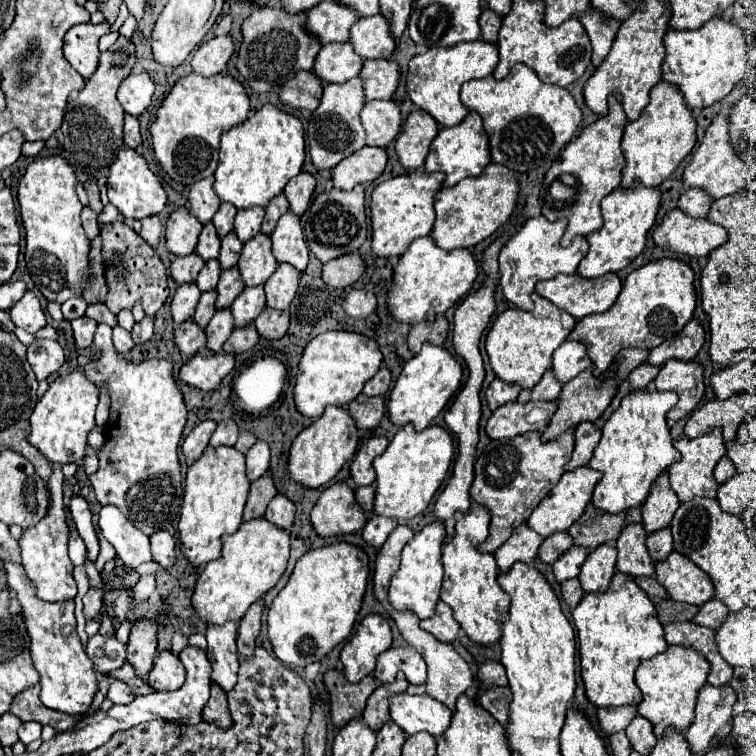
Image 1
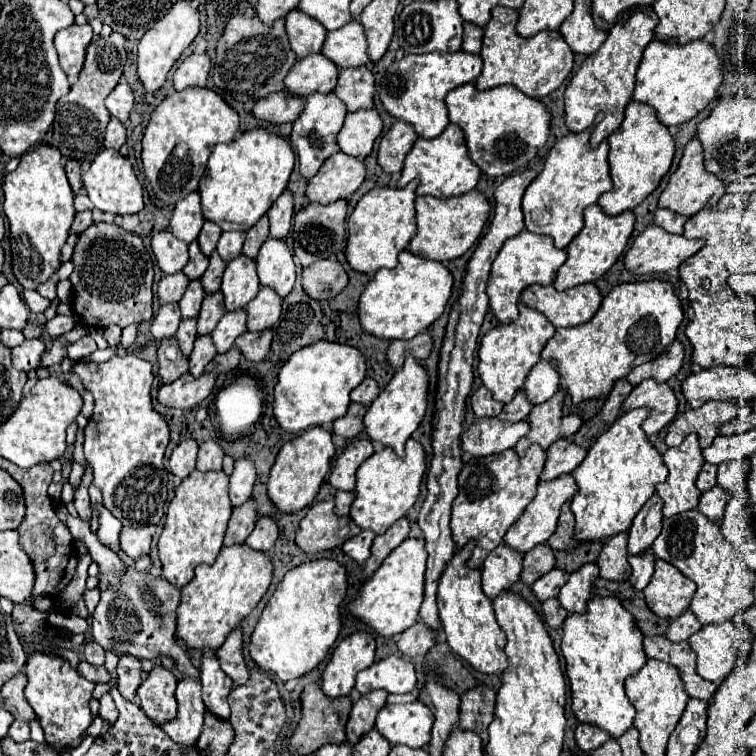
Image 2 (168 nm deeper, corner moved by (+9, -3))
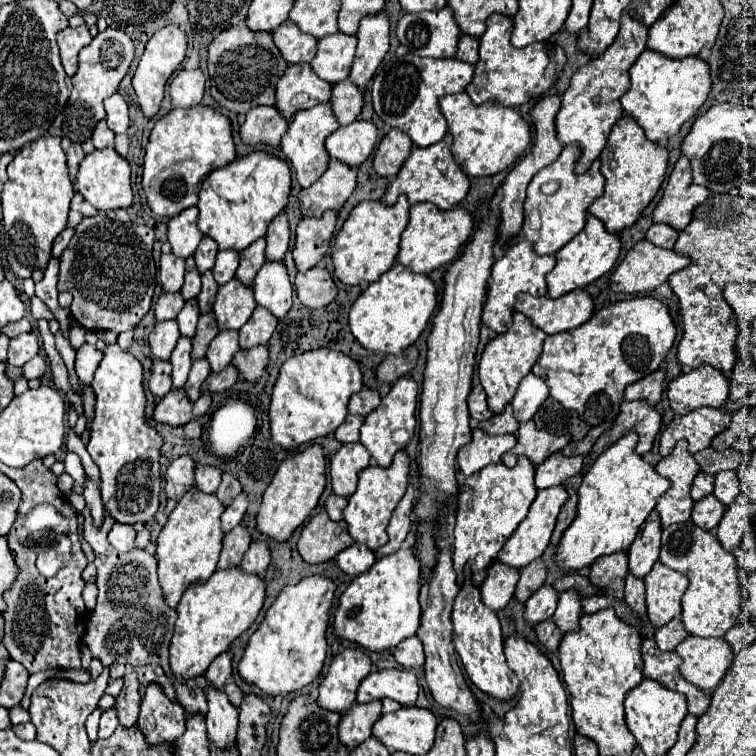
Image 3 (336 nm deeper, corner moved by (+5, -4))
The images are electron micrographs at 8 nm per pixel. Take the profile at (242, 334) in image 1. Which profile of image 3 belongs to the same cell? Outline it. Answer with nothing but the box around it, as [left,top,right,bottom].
[205,365,239,393]

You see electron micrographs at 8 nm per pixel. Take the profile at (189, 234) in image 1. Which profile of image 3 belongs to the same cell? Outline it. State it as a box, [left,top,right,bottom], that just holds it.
[159,253,185,291]

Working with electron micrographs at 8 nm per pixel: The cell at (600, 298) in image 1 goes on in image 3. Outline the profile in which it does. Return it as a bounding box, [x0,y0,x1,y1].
[515,289,593,335]

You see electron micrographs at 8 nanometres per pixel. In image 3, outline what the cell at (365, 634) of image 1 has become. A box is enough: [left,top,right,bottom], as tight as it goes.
[317,647,371,713]

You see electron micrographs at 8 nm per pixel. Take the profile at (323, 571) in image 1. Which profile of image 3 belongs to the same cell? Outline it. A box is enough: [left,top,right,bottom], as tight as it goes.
[239,575,337,695]

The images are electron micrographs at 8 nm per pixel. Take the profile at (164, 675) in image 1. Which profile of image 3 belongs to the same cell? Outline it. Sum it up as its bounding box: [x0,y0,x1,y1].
[137,683,185,743]

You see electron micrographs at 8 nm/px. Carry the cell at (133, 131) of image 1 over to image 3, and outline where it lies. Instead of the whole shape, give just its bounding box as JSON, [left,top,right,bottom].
[93,121,115,149]

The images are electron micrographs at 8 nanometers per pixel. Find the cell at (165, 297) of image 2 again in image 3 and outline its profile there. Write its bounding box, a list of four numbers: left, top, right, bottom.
[155,291,185,321]

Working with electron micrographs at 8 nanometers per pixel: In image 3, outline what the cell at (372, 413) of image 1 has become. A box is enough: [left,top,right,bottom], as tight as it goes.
[335,415,363,443]

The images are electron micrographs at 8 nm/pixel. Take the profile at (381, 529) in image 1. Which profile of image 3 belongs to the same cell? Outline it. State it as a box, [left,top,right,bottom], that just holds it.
[337,543,375,575]

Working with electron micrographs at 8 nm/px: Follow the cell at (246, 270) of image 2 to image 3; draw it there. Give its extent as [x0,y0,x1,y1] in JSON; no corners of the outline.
[213,277,257,329]

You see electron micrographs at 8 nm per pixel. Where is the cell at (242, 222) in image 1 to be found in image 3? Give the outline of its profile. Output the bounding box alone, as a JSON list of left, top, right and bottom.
[213,251,239,285]

